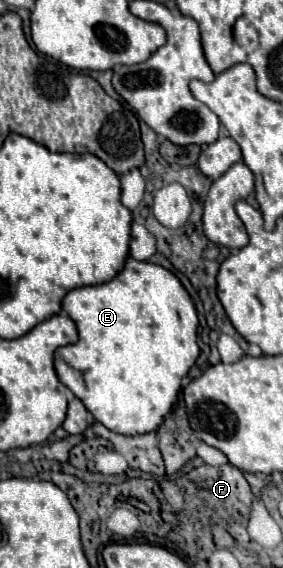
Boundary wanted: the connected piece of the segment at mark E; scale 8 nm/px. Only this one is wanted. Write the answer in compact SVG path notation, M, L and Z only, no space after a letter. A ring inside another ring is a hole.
M130 256L112 280L70 290L62 300L62 310L78 328L78 340L58 348L54 354L54 368L62 384L66 384L108 430L128 436L158 430L164 416L178 400L182 378L200 354L196 344L196 306L180 280L158 264L138 262Z

